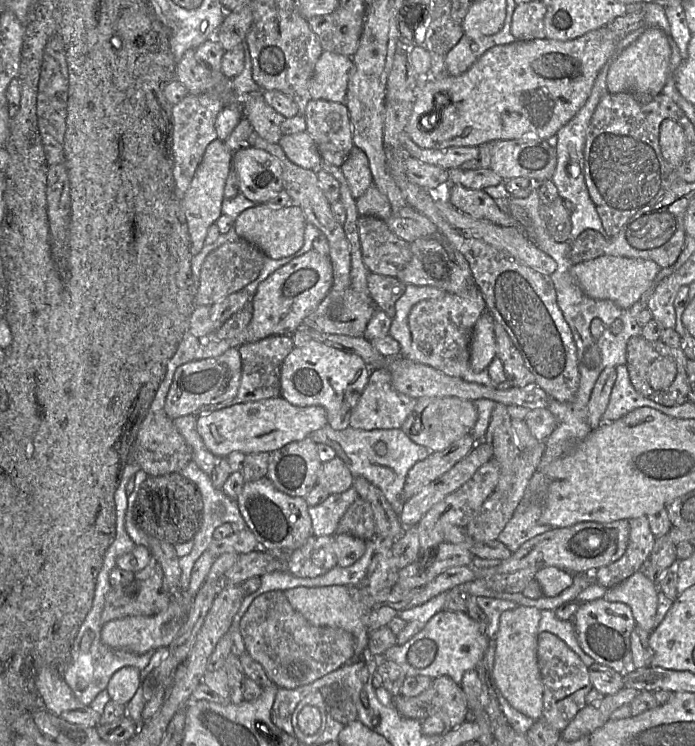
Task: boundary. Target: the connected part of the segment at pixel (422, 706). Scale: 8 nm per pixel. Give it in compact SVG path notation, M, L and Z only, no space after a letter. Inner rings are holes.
M446 675L432 679L431 685L415 697L395 696L392 705L403 717L419 721L438 715L446 730L458 727L469 717L465 693L459 684Z

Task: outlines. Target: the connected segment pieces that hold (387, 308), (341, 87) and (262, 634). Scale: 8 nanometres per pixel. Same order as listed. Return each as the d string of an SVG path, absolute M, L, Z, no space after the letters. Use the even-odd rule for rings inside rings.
M370 273L367 277L369 294L377 309L391 319L395 316L396 301L404 294L406 285L396 277Z
M323 51L309 83L310 98L345 103L352 59Z
M284 591L261 594L239 621L246 652L258 662L279 688L308 685L350 662L354 656L354 636L337 627L316 626L289 603Z

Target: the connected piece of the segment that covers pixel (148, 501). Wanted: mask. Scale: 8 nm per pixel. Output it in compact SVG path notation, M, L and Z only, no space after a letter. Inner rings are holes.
M180 473L148 476L133 505L133 522L139 531L173 546L193 540L203 516L203 500L195 483Z

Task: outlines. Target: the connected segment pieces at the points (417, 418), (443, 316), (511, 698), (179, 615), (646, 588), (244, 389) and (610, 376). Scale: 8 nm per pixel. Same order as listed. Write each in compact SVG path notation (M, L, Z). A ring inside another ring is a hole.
M429 397L416 399L412 412L401 426L401 430L416 444L430 452L441 451L466 434L470 434L478 419L477 409L471 400L458 397Z
M476 287L460 295L446 293L438 299L418 302L408 316L411 349L404 357L431 366L448 376L462 378L470 368L470 343L475 323L485 311L485 301Z
M523 605L501 614L493 667L493 678L503 697L513 708L534 721L542 718L543 711L543 683L537 655L540 619L540 609Z
M208 550L204 551L192 568L188 589L186 591L179 591L179 593L172 598L168 607L160 613L148 617L128 616L105 623L101 630L102 643L112 649L128 649L136 654L145 654L168 646L177 636L188 613L190 603L206 580L215 559L216 557Z
M638 571L622 583L607 589L604 599L628 605L636 625L651 632L655 628L658 592L658 584Z
M291 335L270 336L240 346L238 349L241 359L241 379L236 395L223 402L206 405L196 415L210 413L238 403L279 397L281 395L281 366L284 359L294 347Z
M604 369L599 375L588 403L588 422L592 430L603 424L602 415L605 412L610 393L616 380L616 369Z

